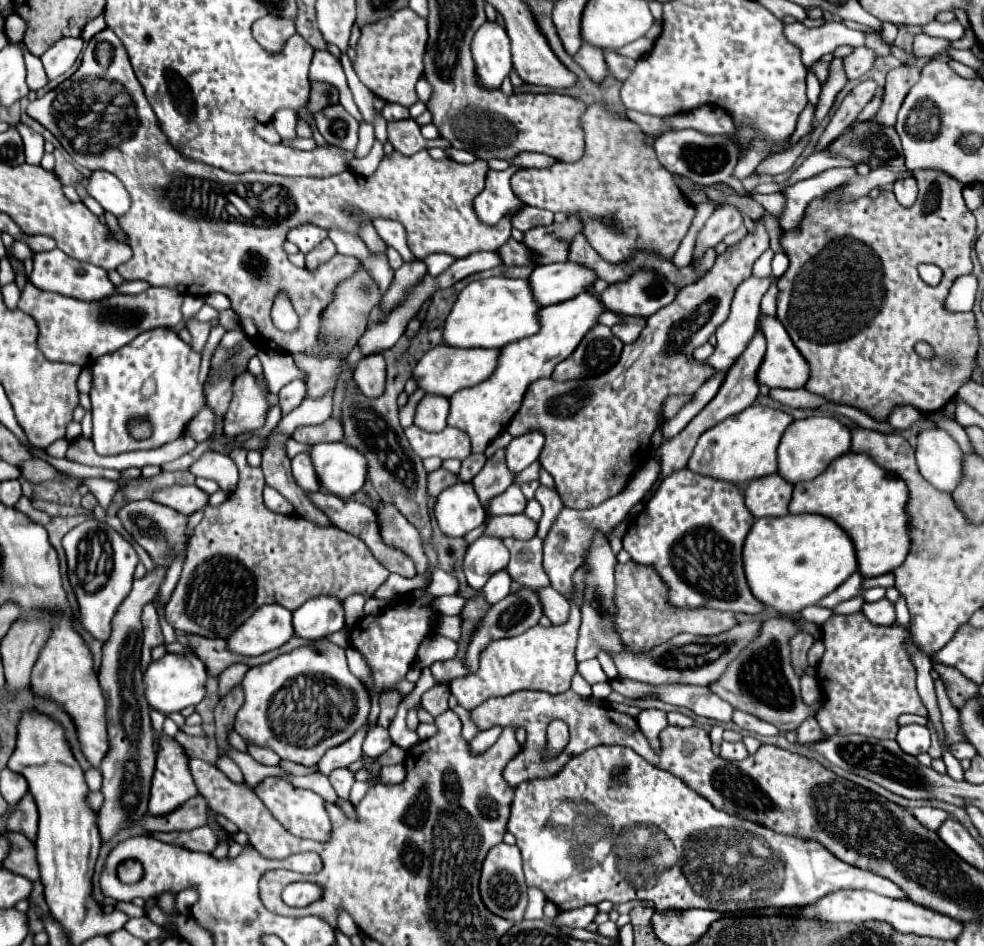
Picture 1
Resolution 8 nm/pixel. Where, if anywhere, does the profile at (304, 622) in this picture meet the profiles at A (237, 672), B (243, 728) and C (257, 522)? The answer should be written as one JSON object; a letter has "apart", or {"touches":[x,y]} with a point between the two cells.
{"A":"apart","B":{"touches":[319,639]},"C":{"touches":[318,596]}}

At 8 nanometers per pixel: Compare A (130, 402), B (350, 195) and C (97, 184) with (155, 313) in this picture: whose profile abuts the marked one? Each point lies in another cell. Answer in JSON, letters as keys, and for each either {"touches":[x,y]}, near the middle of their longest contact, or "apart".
{"A":{"touches":[130,342]},"B":{"touches":[169,287]},"C":"apart"}

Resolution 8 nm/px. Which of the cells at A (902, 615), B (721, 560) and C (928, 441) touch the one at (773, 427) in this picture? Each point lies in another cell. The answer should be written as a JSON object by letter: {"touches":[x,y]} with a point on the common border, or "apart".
{"A":"apart","B":{"touches":[713,477]},"C":"apart"}

